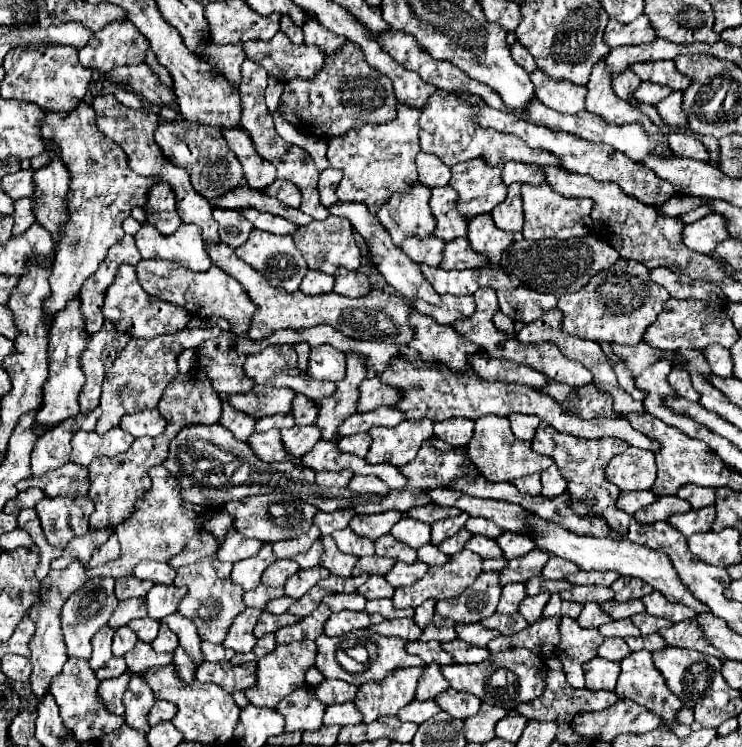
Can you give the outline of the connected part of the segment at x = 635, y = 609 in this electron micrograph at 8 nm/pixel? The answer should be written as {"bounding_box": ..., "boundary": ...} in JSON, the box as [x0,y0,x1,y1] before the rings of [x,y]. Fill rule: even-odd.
{"bounding_box":[601,599,645,619],"boundary":[[[631,599],[627,603],[619,603],[619,601],[607,601],[607,603],[601,603],[601,609],[611,615],[613,619],[627,619],[635,613],[643,613],[645,607],[639,599]]]}

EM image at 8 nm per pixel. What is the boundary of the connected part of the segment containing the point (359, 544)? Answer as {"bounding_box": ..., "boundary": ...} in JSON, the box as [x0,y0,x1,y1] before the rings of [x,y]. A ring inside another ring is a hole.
{"bounding_box":[331,527,375,557],"boundary":[[[349,527],[341,529],[341,531],[335,531],[331,537],[335,539],[339,551],[343,551],[343,553],[349,553],[349,555],[355,555],[355,557],[365,557],[365,555],[375,553],[373,541],[355,535]]]}

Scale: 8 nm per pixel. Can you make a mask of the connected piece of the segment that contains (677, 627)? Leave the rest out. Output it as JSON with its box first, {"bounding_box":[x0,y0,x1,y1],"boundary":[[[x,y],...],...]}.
{"bounding_box":[659,621,723,659],"boundary":[[[681,621],[681,623],[673,623],[671,627],[663,627],[663,629],[659,629],[659,635],[667,641],[669,647],[695,649],[695,651],[711,653],[711,655],[717,655],[719,659],[723,659],[723,653],[719,649],[711,647],[703,639],[703,635],[699,635],[699,629],[691,621]]]}

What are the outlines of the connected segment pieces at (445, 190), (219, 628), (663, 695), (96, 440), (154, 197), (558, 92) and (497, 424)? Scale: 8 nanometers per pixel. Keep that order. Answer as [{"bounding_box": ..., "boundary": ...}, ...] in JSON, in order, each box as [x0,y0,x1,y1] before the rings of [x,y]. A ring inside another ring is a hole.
[{"bounding_box":[431,185,467,241],"boundary":[[[449,185],[431,189],[431,211],[437,219],[435,237],[443,241],[451,241],[467,235],[467,219],[459,215],[455,201],[457,195]]]},{"bounding_box":[175,557,245,643],"boundary":[[[211,557],[211,559],[201,559],[193,565],[177,569],[175,583],[181,583],[181,587],[187,587],[187,595],[179,603],[177,611],[195,623],[197,633],[203,641],[223,643],[235,615],[239,615],[245,609],[245,603],[243,603],[245,591],[231,583],[231,567],[233,567],[231,563],[223,563],[217,557]]]},{"bounding_box":[615,651,683,725],"boundary":[[[647,651],[631,653],[621,661],[615,693],[647,707],[651,713],[671,721],[671,725],[675,723],[675,713],[683,707],[681,699],[667,689],[663,675],[655,669],[651,653]]]},{"bounding_box":[71,427,133,465],"boundary":[[[113,427],[107,431],[107,435],[97,435],[77,431],[73,435],[73,451],[71,451],[71,461],[79,465],[89,465],[93,459],[103,457],[103,455],[119,455],[125,453],[133,443],[133,437],[121,431],[119,427]]]},{"bounding_box":[143,181,181,235],"boundary":[[[159,181],[155,187],[151,187],[143,209],[147,213],[147,223],[157,227],[157,231],[163,235],[175,233],[181,225],[181,219],[175,211],[175,193],[163,181]]]},{"bounding_box":[531,71,587,113],"boundary":[[[533,71],[531,73],[531,81],[535,85],[535,97],[559,111],[559,113],[579,113],[585,107],[585,95],[587,89],[585,87],[575,87],[575,83],[567,83],[565,79],[555,81],[555,79],[547,79],[547,75],[543,75],[543,71]]]},{"bounding_box":[467,415,553,483],"boundary":[[[487,415],[483,419],[477,419],[475,433],[467,445],[467,455],[469,455],[471,463],[477,465],[479,473],[491,483],[505,483],[505,481],[513,481],[517,477],[541,473],[543,469],[553,465],[551,457],[533,455],[531,443],[521,441],[513,435],[507,417],[495,417],[495,415]]]}]

